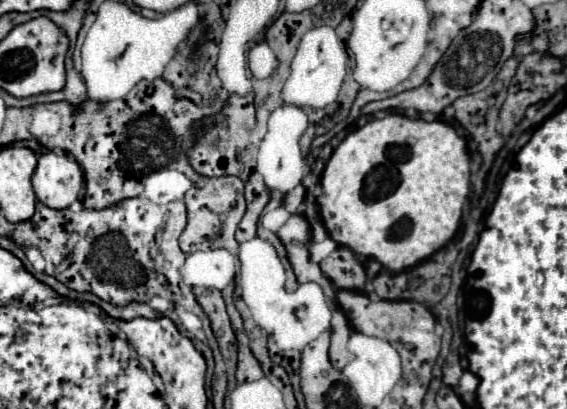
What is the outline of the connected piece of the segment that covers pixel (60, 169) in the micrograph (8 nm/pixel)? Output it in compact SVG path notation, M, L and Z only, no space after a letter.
M50 150L38 158L32 186L42 204L54 210L64 210L80 198L84 174L72 156Z

